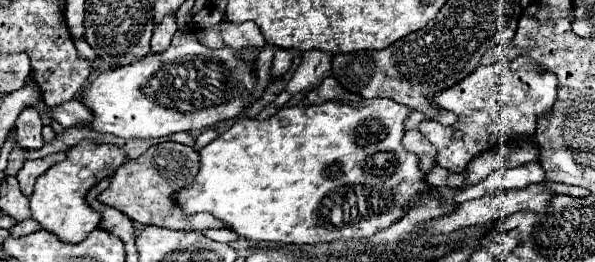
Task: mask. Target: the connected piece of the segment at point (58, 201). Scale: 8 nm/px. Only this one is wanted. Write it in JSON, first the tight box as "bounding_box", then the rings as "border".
{"bounding_box":[30,142,126,242],"border":[[[80,142],[78,146],[70,148],[64,162],[52,166],[42,176],[38,176],[34,192],[30,196],[32,218],[40,224],[42,230],[48,230],[60,242],[82,242],[100,222],[100,214],[86,206],[86,192],[104,176],[112,174],[120,166],[120,162],[126,162],[126,154],[112,144]]]}

